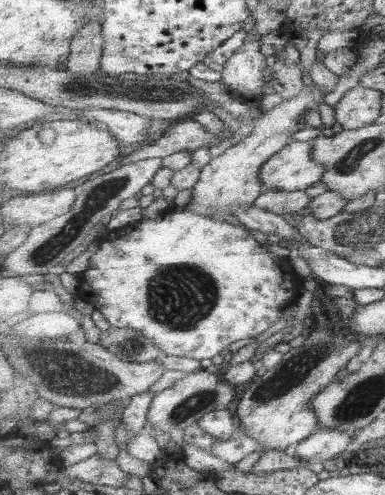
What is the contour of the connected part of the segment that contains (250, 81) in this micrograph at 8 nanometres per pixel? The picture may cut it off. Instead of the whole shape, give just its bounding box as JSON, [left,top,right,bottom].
[222,41,267,94]

